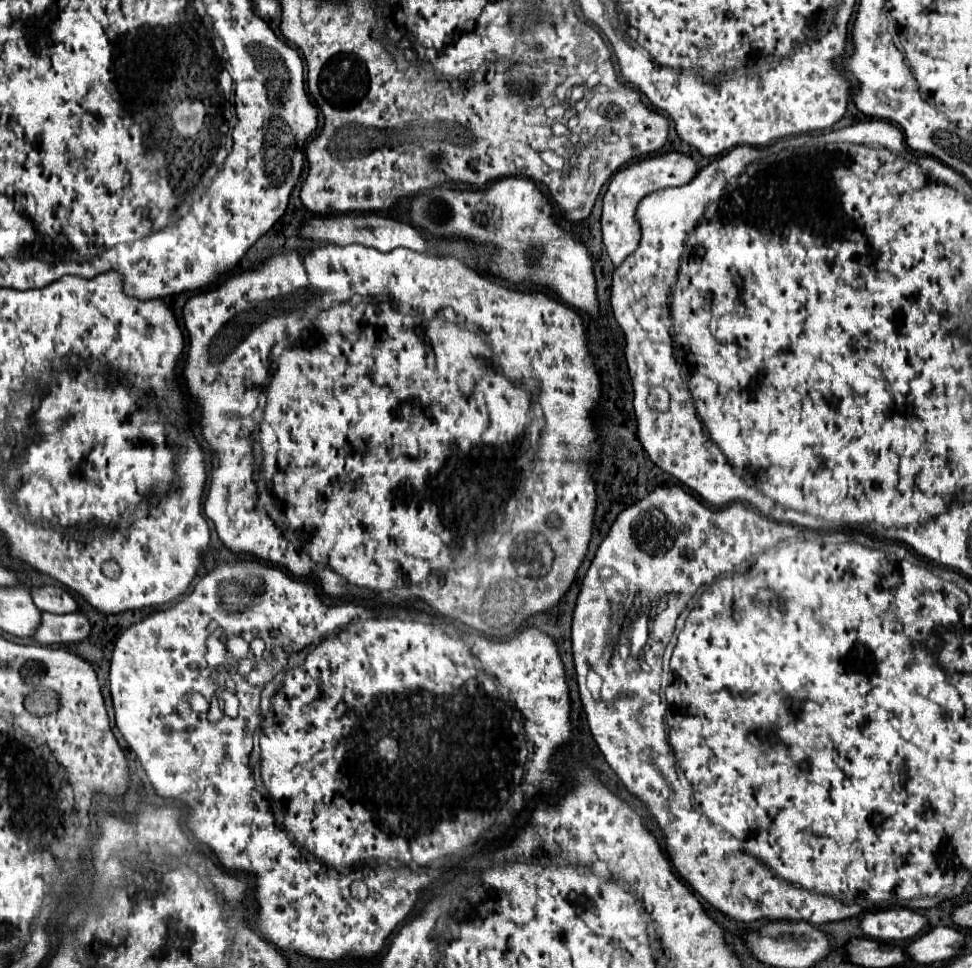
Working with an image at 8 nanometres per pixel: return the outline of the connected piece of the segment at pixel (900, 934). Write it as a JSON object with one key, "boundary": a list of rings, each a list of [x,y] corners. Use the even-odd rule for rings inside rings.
{"boundary":[[[888,908],[880,912],[870,912],[860,922],[864,934],[880,942],[912,940],[924,930],[926,924],[926,916],[910,908]]]}

